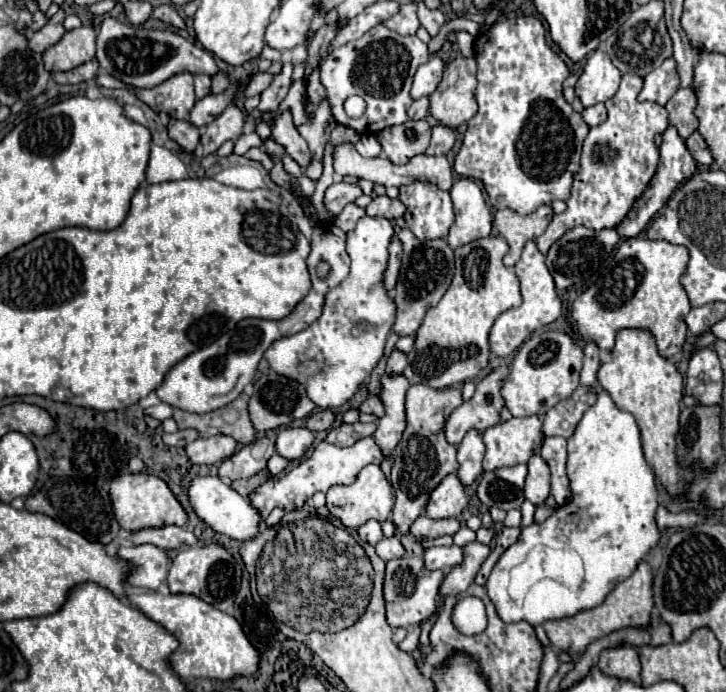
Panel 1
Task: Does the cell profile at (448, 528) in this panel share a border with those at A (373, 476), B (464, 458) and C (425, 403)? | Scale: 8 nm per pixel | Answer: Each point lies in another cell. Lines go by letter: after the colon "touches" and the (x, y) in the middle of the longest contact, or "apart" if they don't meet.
A: apart
B: apart
C: touches (413, 522)

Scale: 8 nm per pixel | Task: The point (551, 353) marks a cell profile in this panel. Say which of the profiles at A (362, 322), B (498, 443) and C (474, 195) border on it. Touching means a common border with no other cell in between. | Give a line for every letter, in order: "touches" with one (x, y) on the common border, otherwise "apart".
A: apart
B: touches (529, 415)
C: apart

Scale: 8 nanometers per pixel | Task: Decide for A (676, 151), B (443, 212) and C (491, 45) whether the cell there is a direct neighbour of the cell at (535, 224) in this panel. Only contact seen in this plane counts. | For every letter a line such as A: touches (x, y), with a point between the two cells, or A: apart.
A: apart
B: apart
C: touches (522, 214)

